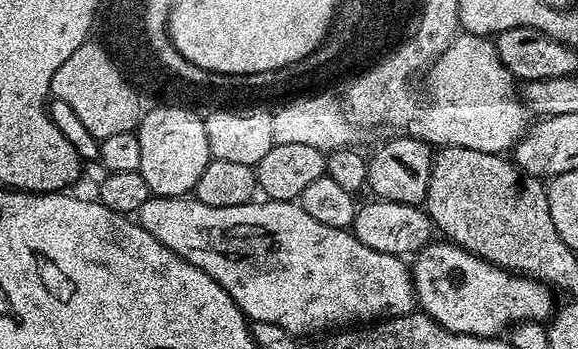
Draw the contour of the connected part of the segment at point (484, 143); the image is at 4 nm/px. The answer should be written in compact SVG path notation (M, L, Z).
M460 32L429 70L431 102L413 122L414 136L432 147L456 145L473 151L506 154L529 128L529 113L517 99L517 81L501 63L494 40Z

